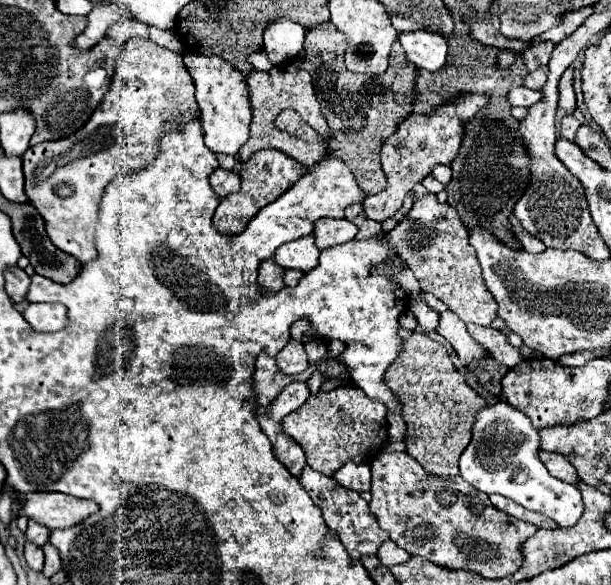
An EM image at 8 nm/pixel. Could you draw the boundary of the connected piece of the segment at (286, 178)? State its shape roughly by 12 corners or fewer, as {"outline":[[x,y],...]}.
{"outline":[[263,149],[237,167],[241,189],[221,199],[213,227],[243,229],[305,171]]}

